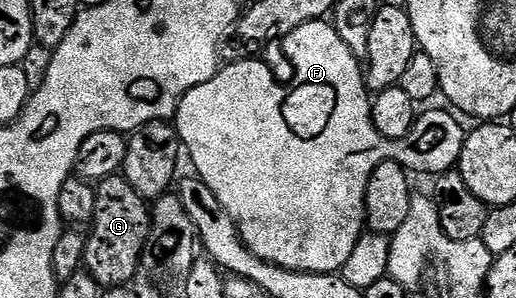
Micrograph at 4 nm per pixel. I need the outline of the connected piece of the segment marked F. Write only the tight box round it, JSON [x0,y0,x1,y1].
[173,18,465,273]

